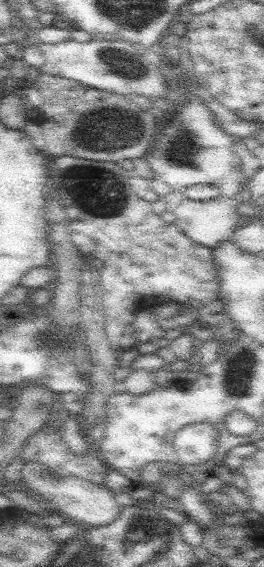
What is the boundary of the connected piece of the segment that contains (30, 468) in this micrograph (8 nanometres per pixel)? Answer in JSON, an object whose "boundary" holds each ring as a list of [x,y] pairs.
{"boundary":[[[39,461],[25,462],[22,468],[22,482],[27,489],[35,491],[51,502],[68,520],[89,528],[113,523],[124,509],[115,499],[116,492],[105,483],[97,485],[77,476],[57,477]]]}

